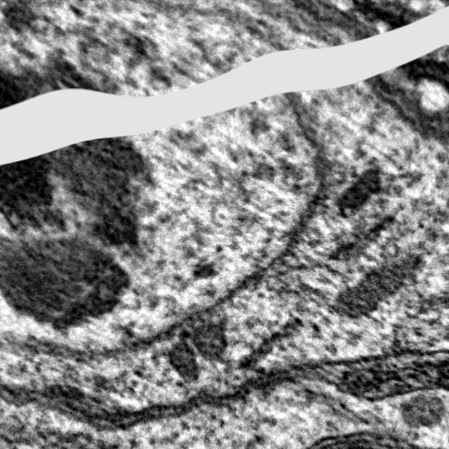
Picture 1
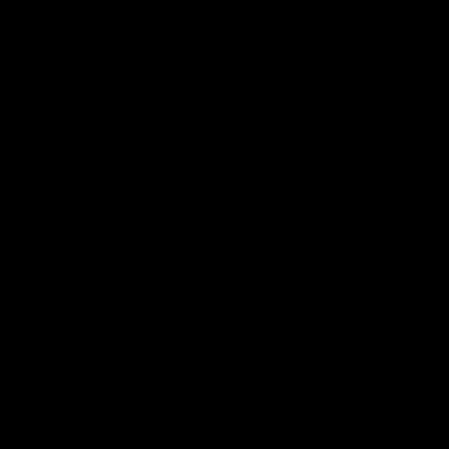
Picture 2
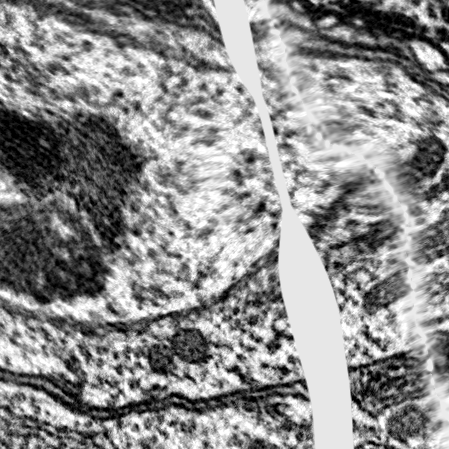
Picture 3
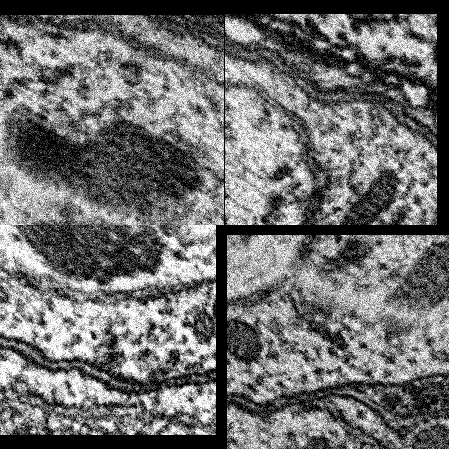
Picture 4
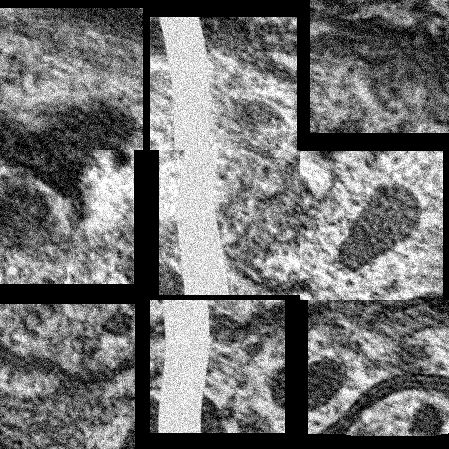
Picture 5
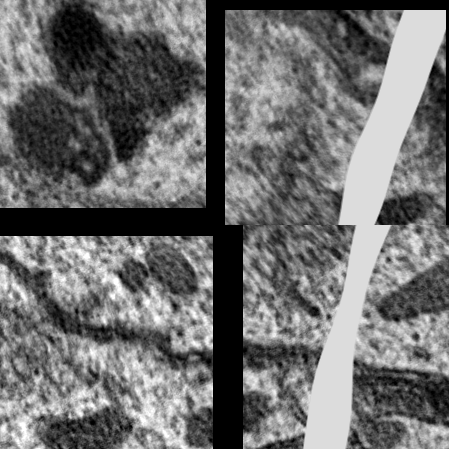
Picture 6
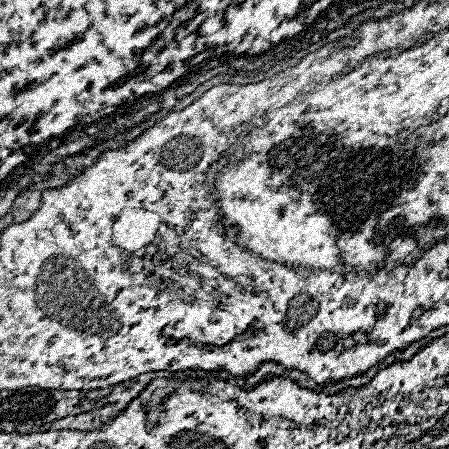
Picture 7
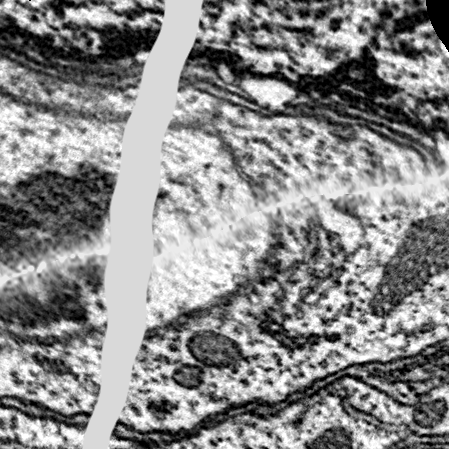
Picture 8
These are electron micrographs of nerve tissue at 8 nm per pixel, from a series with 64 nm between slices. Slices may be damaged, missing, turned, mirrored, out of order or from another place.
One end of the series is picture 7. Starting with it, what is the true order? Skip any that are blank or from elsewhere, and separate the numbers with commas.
7, 5, 8, 6, 4, 3, 1

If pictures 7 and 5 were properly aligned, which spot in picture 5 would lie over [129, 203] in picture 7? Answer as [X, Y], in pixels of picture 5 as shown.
[330, 123]

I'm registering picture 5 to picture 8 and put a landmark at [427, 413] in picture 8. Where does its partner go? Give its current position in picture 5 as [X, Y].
[414, 354]

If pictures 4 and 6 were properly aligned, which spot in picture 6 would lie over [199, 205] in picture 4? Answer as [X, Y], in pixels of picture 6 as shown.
[176, 117]

